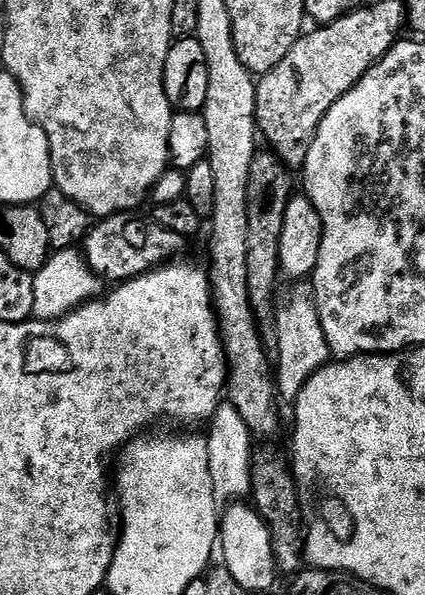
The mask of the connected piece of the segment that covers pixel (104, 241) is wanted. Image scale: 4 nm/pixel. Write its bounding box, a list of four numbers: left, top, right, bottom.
[82,213,172,281]

